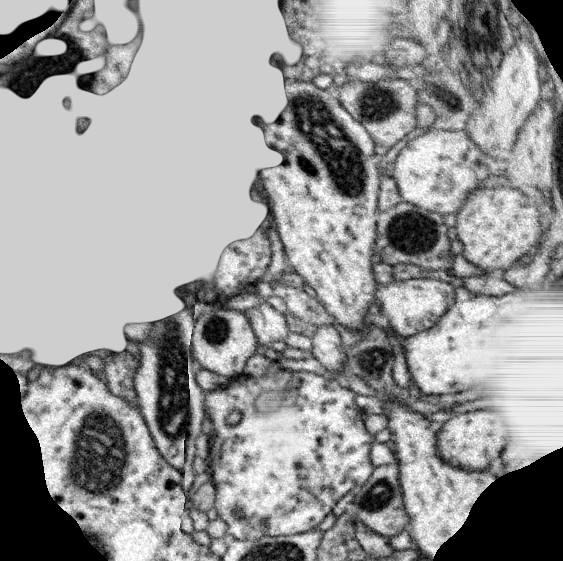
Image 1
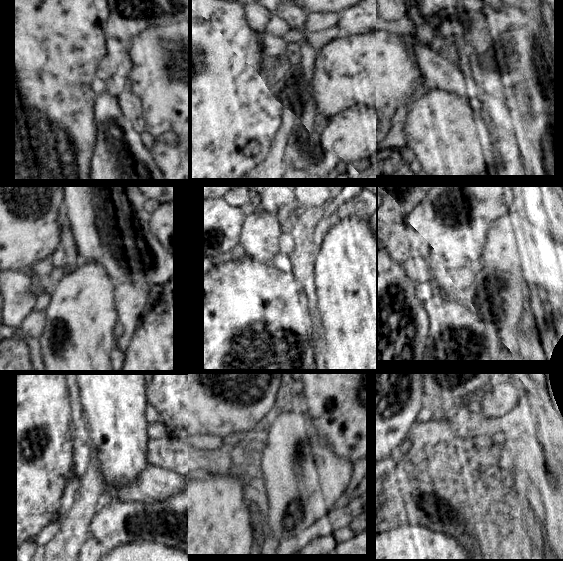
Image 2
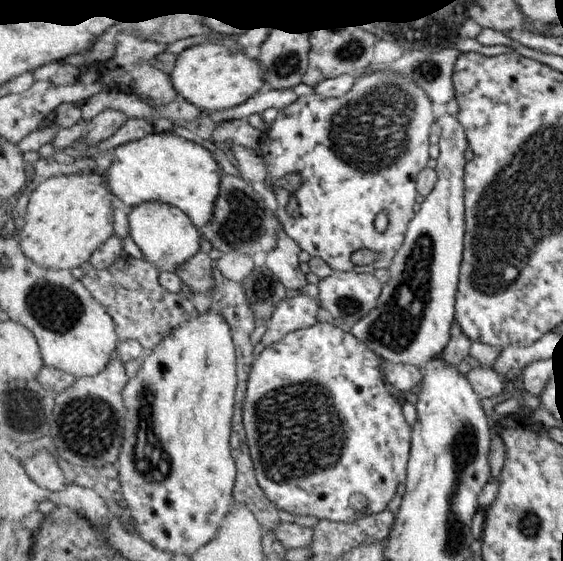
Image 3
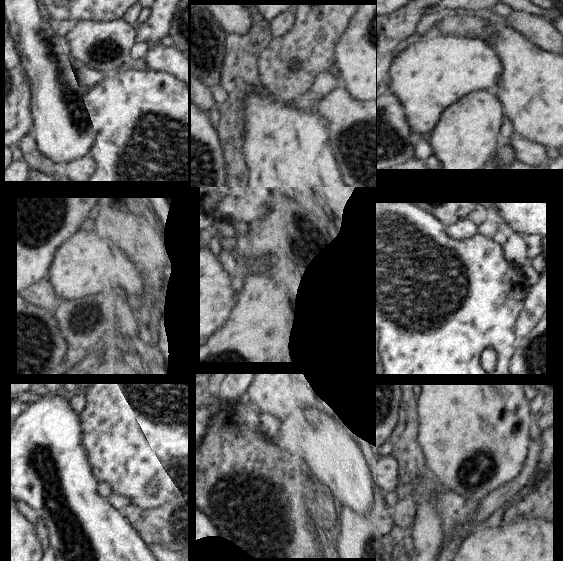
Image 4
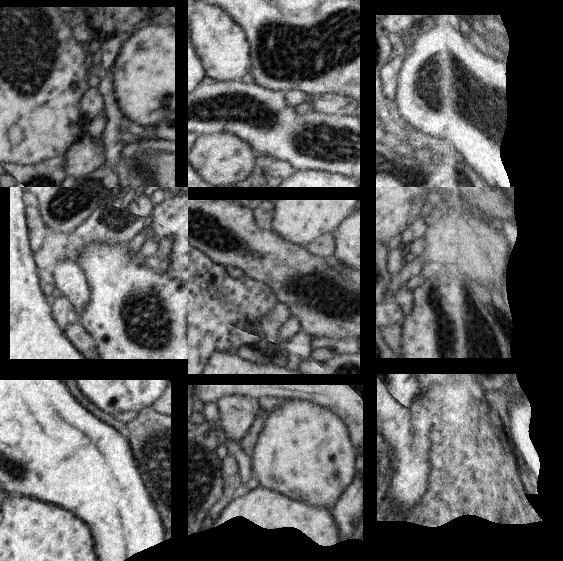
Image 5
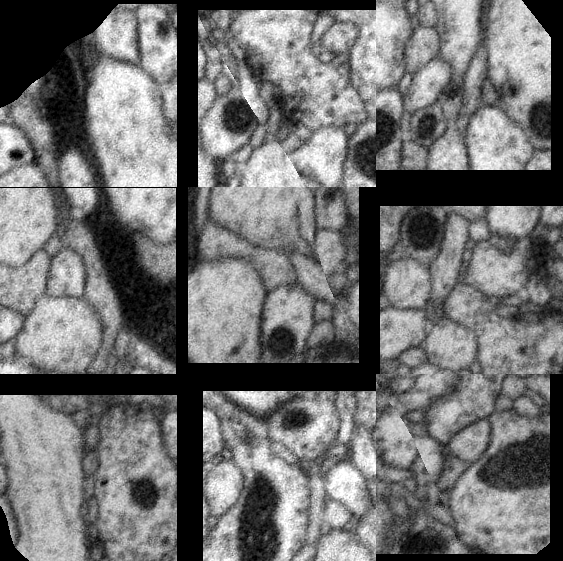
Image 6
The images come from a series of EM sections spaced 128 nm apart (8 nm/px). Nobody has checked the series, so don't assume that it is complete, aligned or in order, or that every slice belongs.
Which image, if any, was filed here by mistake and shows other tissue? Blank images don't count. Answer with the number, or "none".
6

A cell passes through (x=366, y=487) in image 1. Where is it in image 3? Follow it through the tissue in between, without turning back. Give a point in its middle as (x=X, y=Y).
(x=285, y=58)

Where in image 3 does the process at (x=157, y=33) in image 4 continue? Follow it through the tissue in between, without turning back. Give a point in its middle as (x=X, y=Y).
(x=284, y=262)

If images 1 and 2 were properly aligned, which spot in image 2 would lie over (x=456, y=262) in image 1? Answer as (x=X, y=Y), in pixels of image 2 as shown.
(x=412, y=143)

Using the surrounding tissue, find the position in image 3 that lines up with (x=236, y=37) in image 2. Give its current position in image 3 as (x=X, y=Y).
(x=280, y=137)

